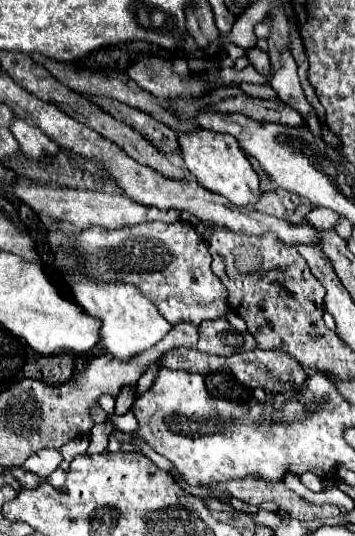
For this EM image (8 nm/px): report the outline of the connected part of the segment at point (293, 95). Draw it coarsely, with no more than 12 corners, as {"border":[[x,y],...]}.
{"border":[[288,48],[270,86],[282,102],[308,116],[296,62]]}

